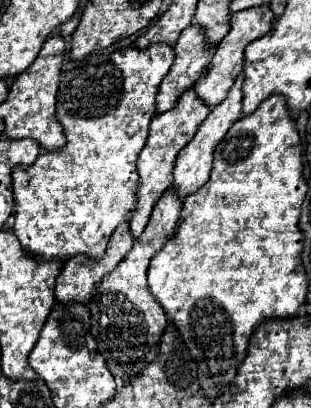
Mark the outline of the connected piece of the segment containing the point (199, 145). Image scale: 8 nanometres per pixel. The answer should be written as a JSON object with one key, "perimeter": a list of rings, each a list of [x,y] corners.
{"perimeter":[[[239,75],[235,79],[235,83],[229,89],[229,95],[223,103],[219,103],[217,107],[213,107],[207,115],[207,119],[199,125],[195,137],[183,147],[183,151],[179,151],[177,159],[175,159],[175,169],[173,169],[173,187],[179,195],[179,199],[189,197],[191,193],[195,193],[199,187],[203,187],[209,179],[209,171],[211,171],[211,161],[213,161],[213,151],[217,147],[217,143],[223,139],[223,135],[229,131],[229,127],[241,119],[241,85],[243,85],[243,75]]]}

